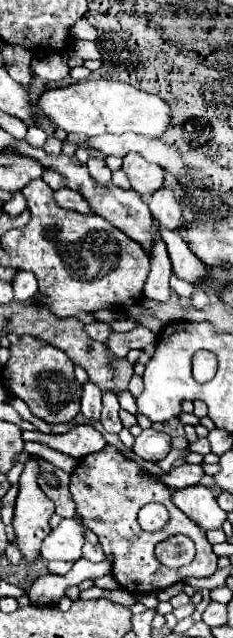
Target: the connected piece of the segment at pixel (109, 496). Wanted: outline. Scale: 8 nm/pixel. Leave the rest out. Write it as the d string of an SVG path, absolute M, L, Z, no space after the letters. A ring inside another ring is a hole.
M107 445L107 449L91 453L77 463L75 471L71 473L71 495L77 503L77 515L85 527L99 537L105 555L113 555L113 575L125 591L155 593L173 583L179 583L185 577L209 577L217 571L217 555L211 551L211 543L207 541L205 531L171 503L171 489L143 473L137 463L123 457L115 447ZM147 503L161 503L167 507L167 529L145 533L139 527L137 511ZM173 535L187 535L193 539L197 549L193 561L179 569L169 569L155 557L155 545Z

